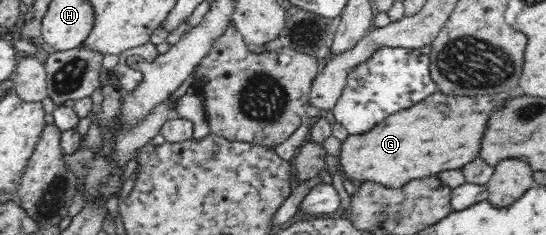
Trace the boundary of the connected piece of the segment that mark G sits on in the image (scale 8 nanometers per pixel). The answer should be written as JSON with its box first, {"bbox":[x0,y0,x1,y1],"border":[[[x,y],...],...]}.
{"bbox":[339,90,513,188],"border":[[[437,90],[416,105],[394,112],[391,116],[385,118],[383,122],[377,124],[375,128],[369,130],[369,132],[347,136],[347,138],[341,142],[341,150],[339,154],[339,165],[344,172],[344,178],[347,178],[351,182],[352,180],[358,180],[361,184],[363,184],[363,182],[377,182],[386,188],[403,188],[403,186],[407,186],[407,182],[411,179],[420,179],[423,177],[430,177],[431,175],[438,175],[439,172],[445,170],[462,169],[468,162],[479,157],[481,138],[483,138],[483,134],[485,134],[485,130],[487,130],[487,122],[489,122],[489,118],[491,118],[491,114],[493,114],[499,106],[503,106],[503,104],[507,102],[507,98],[513,98],[513,92],[501,92],[501,94],[481,96],[447,96],[447,94],[443,94],[443,92]]]}

